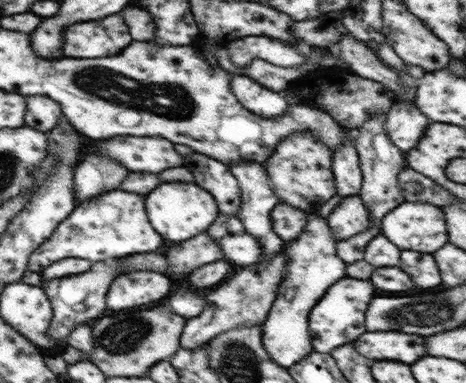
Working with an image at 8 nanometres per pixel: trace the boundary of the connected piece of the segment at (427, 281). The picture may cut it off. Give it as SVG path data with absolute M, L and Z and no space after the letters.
M402 251L400 265L406 273L412 275L412 281L416 287L430 289L440 285L440 271L432 255L428 253L416 253L416 251Z

